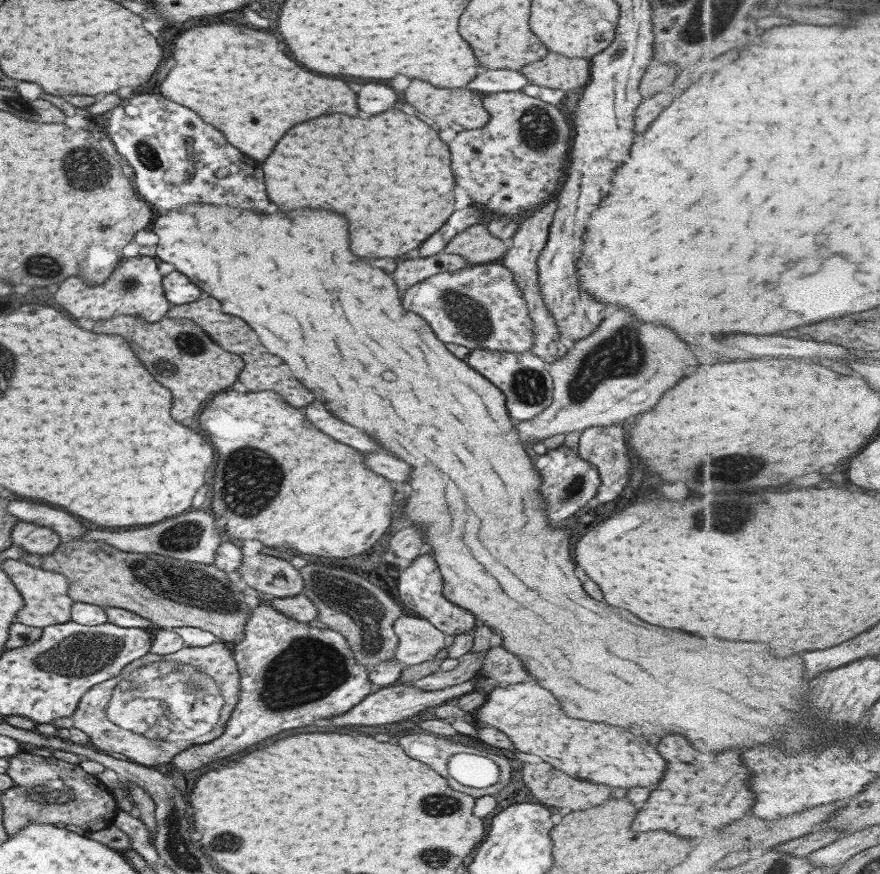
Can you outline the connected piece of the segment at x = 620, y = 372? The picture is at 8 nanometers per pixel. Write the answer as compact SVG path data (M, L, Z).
M615 310L590 335L573 343L573 348L567 351L559 360L547 365L552 378L552 401L535 418L523 420L515 428L520 441L525 446L527 440L543 440L554 434L566 434L591 427L606 427L623 422L629 416L647 412L655 406L659 396L671 388L683 374L683 366L697 364L689 346L681 342L669 328L655 324L637 322L627 310Z

